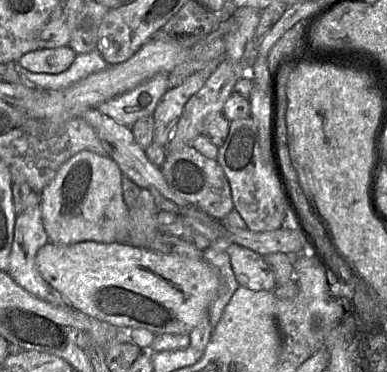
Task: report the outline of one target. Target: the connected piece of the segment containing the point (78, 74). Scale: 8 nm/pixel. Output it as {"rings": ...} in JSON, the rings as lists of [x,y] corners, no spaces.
{"rings":[[[95,49],[89,53],[77,54],[69,69],[60,74],[34,73],[19,66],[18,71],[39,88],[63,90],[93,73],[103,71],[108,66],[108,63],[100,55],[98,50]]]}

